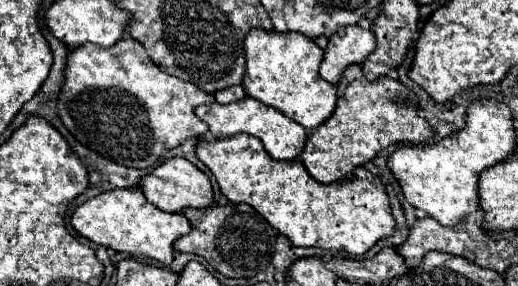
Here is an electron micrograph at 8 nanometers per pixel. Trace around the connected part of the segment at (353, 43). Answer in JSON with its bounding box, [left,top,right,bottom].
[319,25,375,85]

